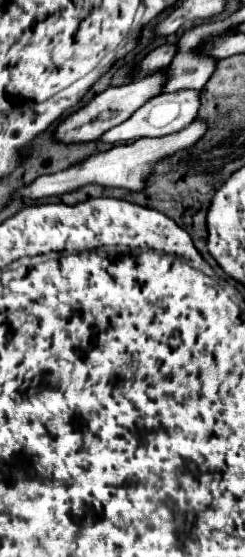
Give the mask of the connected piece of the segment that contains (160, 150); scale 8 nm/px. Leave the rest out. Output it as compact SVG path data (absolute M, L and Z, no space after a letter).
M196 120L192 122L190 126L186 126L184 130L180 132L174 132L174 134L168 134L168 136L162 136L162 138L140 138L132 144L122 144L122 146L114 146L112 150L108 152L100 152L100 154L94 154L90 156L88 160L84 160L82 164L78 166L72 166L70 170L64 170L64 172L56 172L52 176L40 176L36 178L34 182L30 182L28 186L22 186L22 190L16 190L16 198L44 198L44 196L60 196L64 192L72 192L80 186L86 186L86 184L100 184L100 186L110 186L110 188L126 188L126 190L144 190L144 182L146 182L146 176L152 172L152 166L182 150L182 148L190 148L192 144L196 144L196 140L200 136L204 136L206 132L206 124Z

